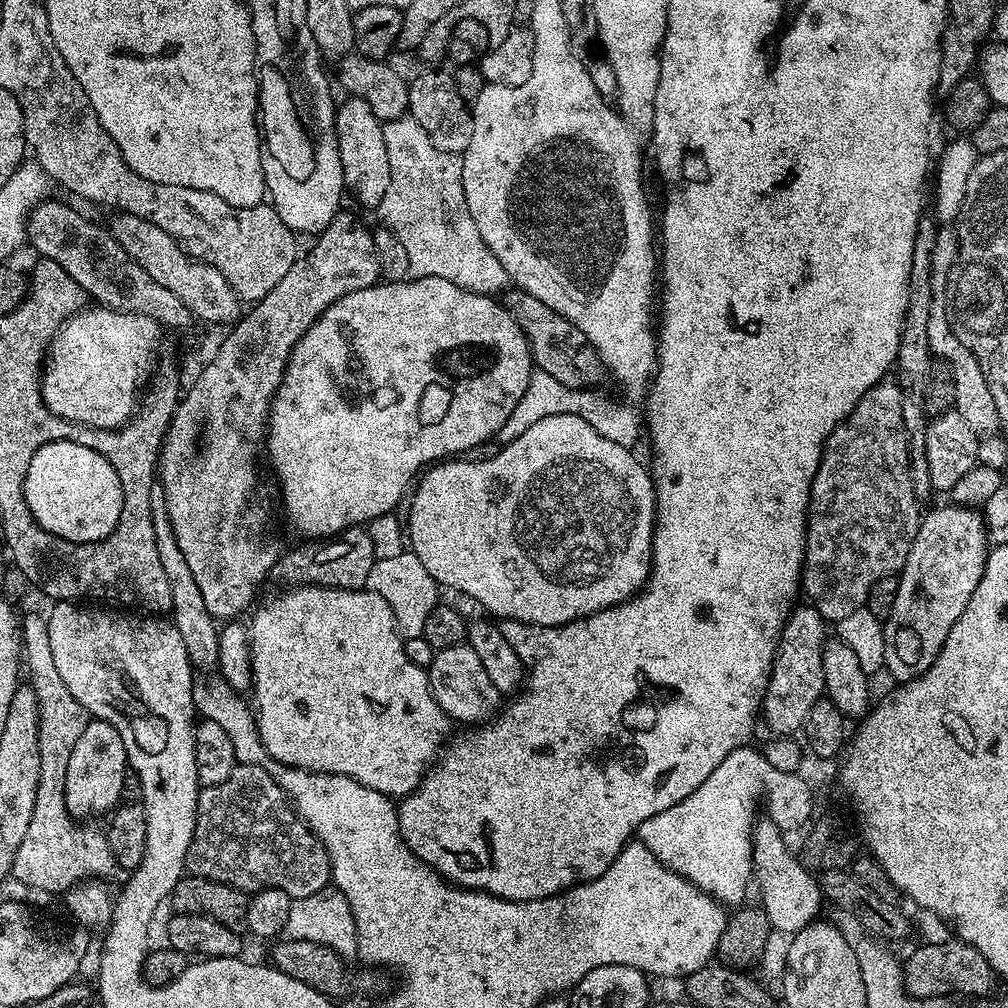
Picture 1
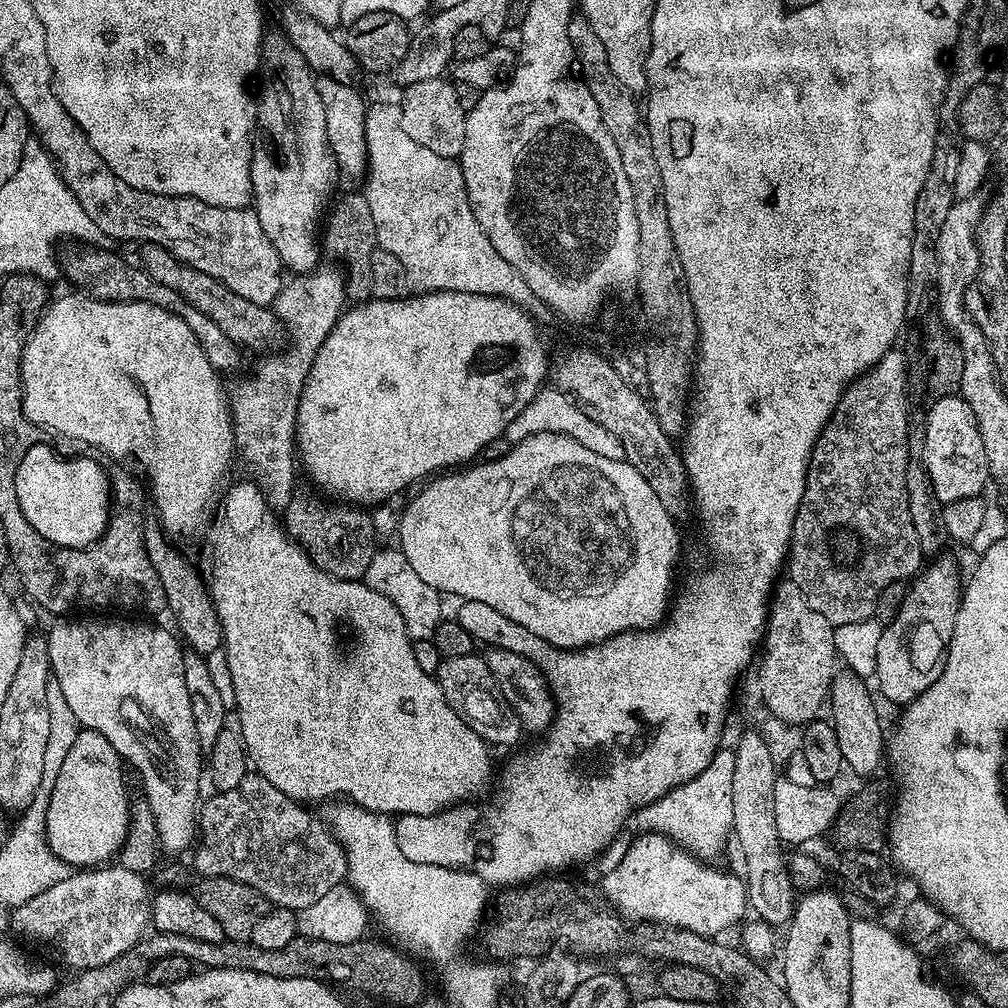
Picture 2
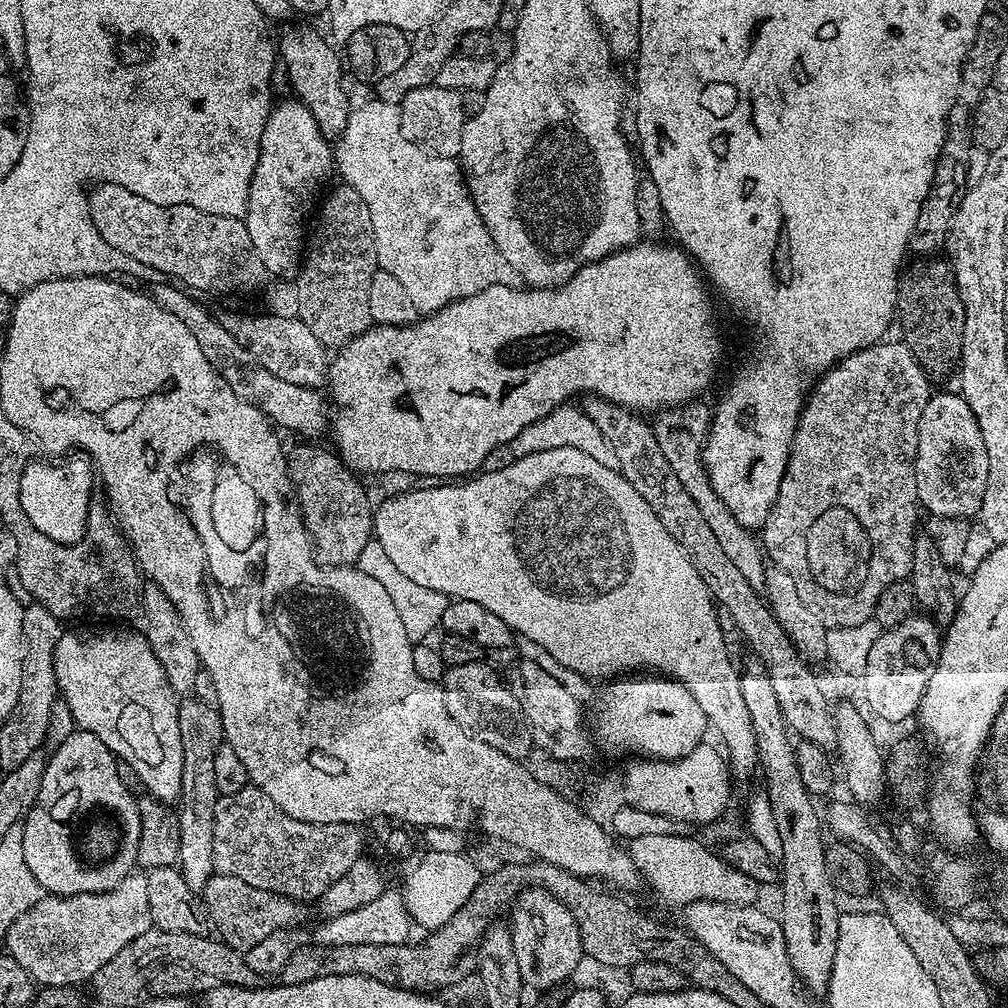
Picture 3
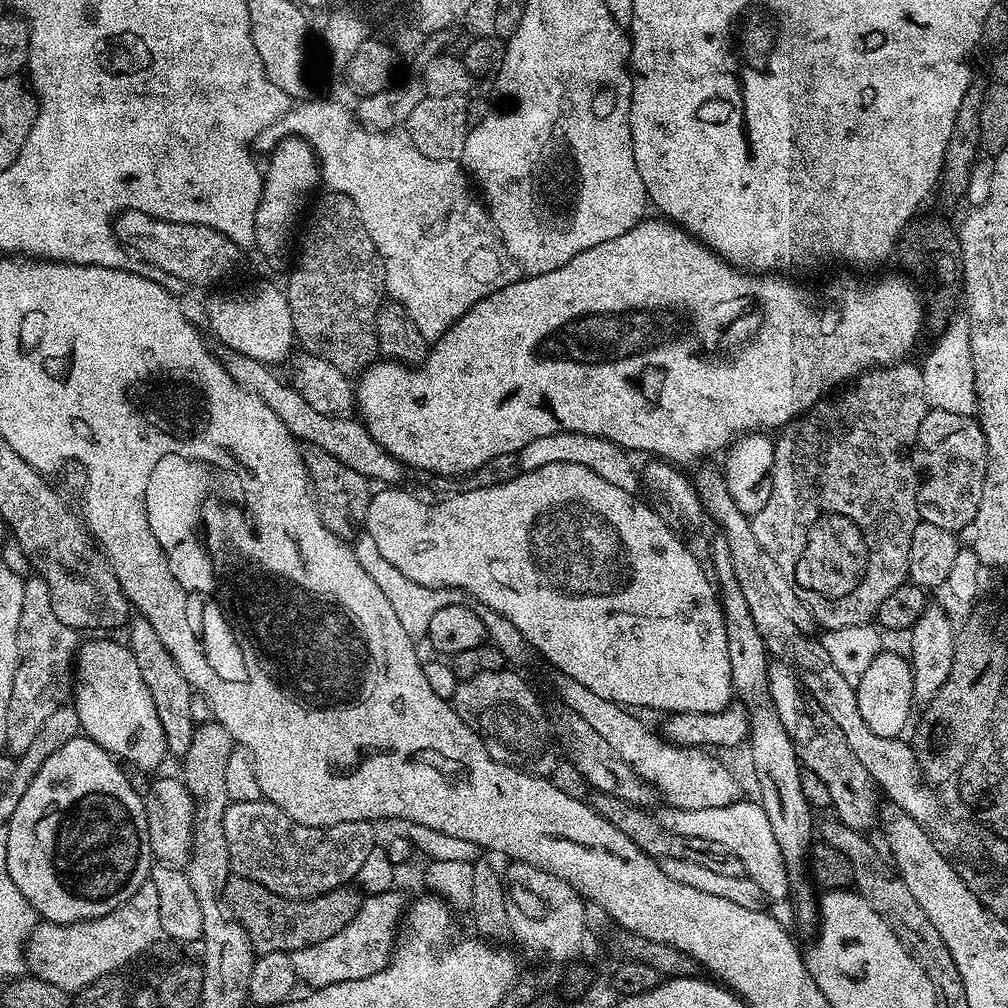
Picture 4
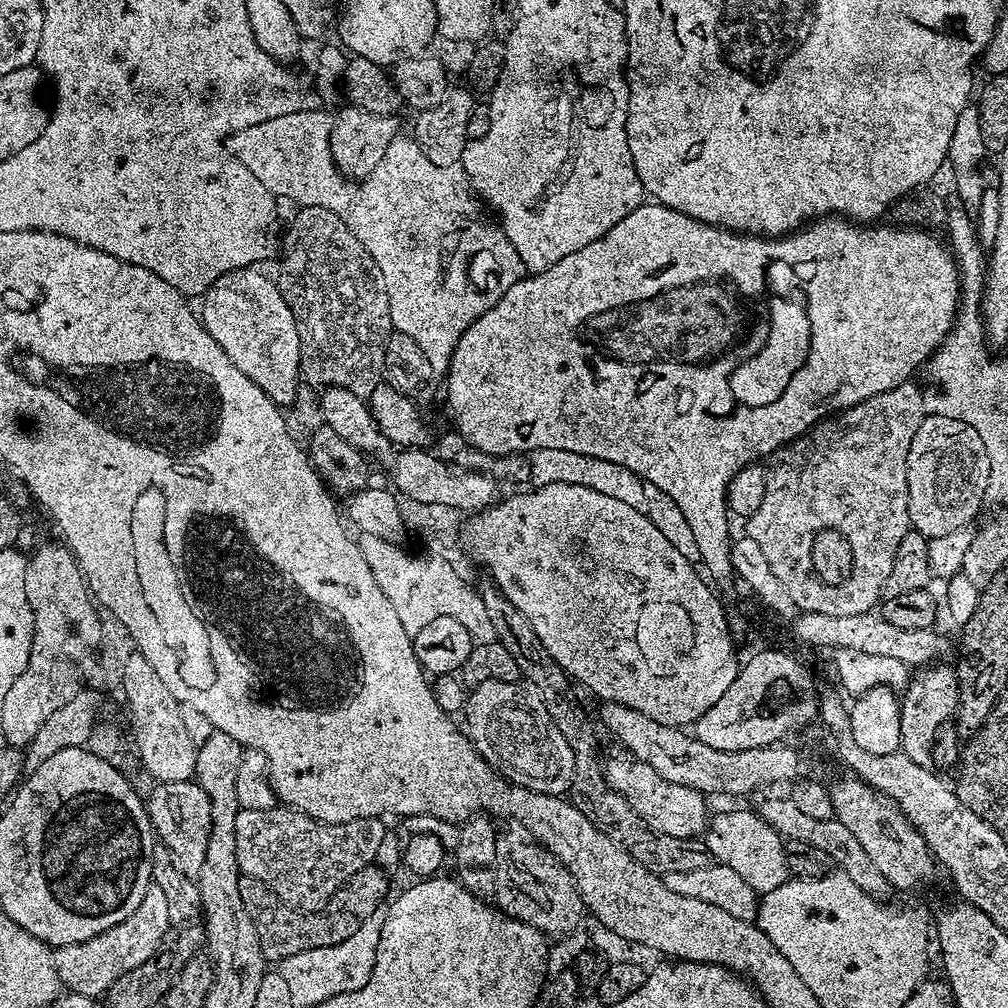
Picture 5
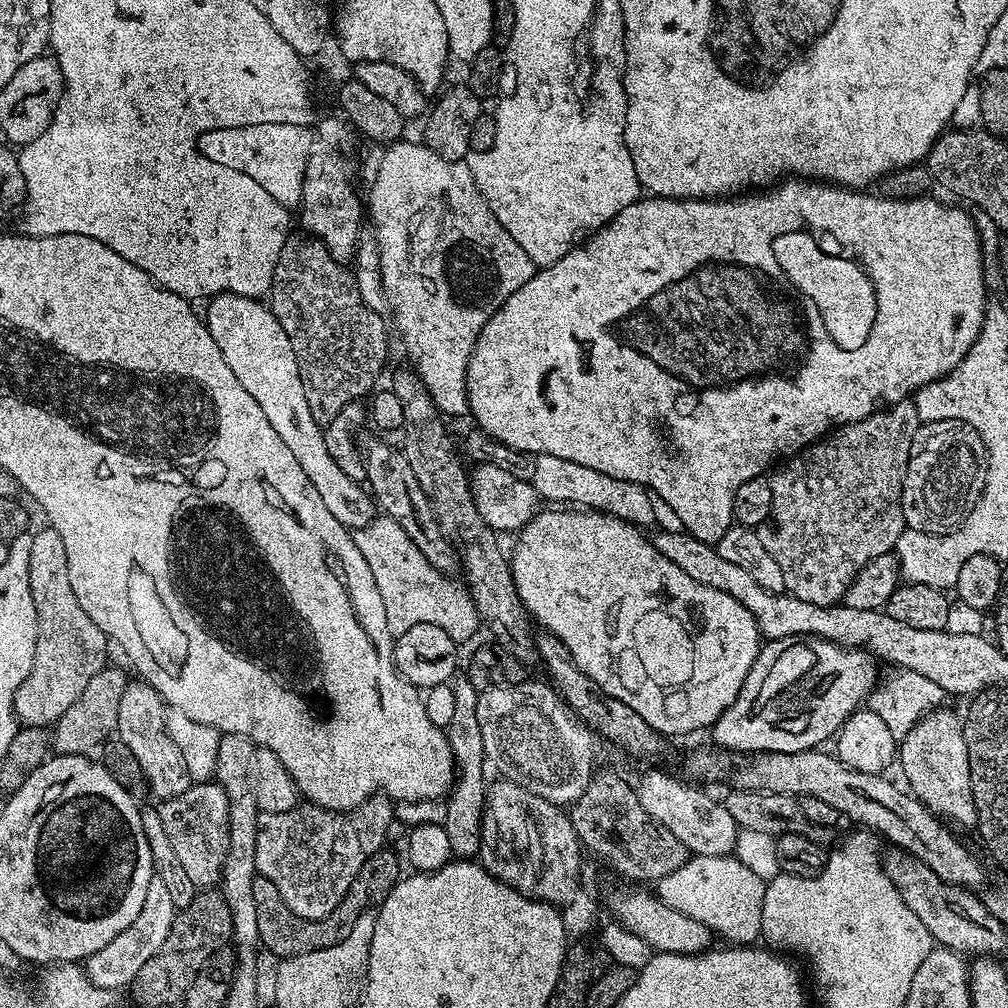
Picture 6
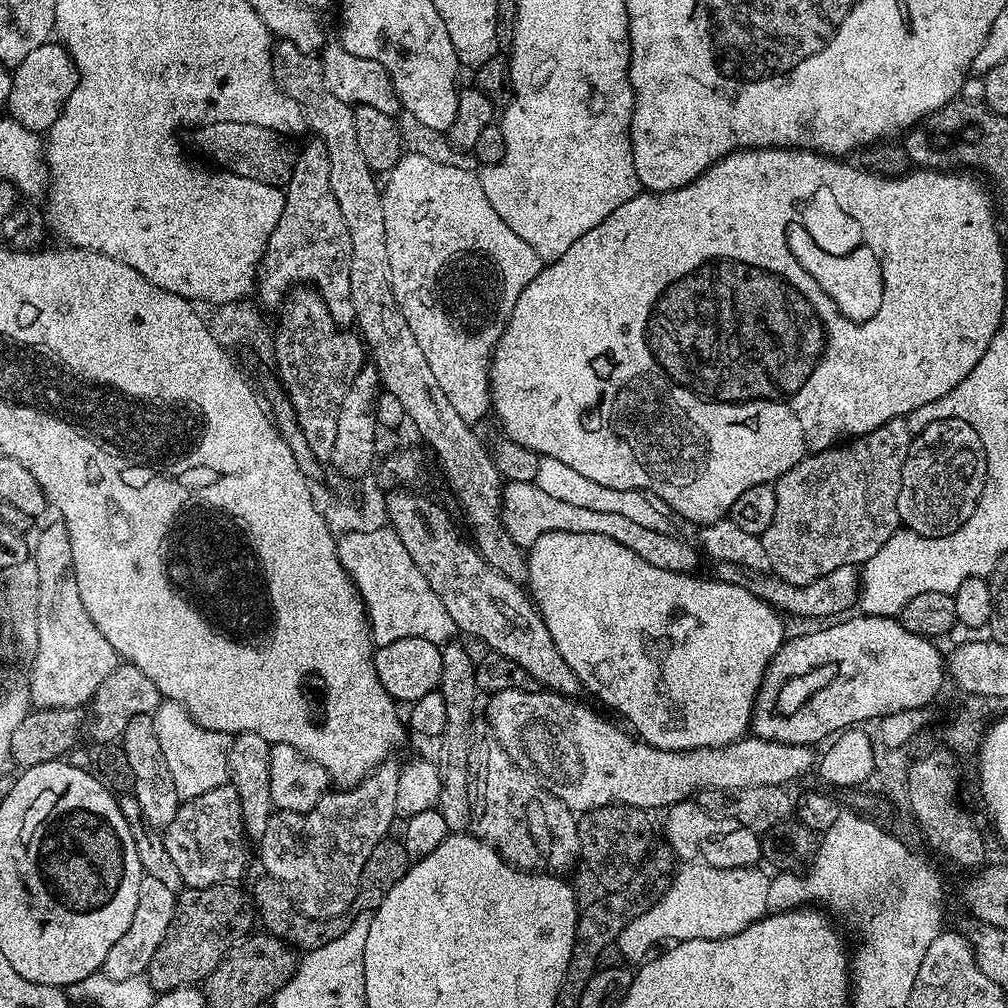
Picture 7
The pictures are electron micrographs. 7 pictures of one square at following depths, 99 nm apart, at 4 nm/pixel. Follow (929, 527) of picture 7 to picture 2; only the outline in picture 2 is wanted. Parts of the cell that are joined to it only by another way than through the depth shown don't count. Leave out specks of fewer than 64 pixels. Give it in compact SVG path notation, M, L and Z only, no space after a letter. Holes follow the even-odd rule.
M941 396L931 401L928 416L924 421L924 468L934 482L934 494L941 505L962 502L962 498L981 495L990 481L986 446L982 446L982 434L974 418L974 410L964 401L964 397Z

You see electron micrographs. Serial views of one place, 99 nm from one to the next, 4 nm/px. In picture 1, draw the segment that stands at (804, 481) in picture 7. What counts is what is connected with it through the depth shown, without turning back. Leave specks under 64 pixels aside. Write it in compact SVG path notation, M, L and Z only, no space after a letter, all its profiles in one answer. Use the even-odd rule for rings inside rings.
M885 378L866 390L851 414L828 436L820 468L812 479L802 592L812 599L809 600L811 607L825 621L839 622L846 614L865 607L870 586L874 586L878 578L896 576L903 568L922 519L908 470L908 431L902 422L902 394L895 379Z

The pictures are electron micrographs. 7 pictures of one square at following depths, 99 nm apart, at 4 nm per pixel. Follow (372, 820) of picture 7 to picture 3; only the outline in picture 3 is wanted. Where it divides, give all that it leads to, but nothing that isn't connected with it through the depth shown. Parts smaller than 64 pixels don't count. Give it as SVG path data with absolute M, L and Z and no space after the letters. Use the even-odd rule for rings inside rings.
M255 786L220 796L214 806L215 875L242 878L258 890L297 902L319 901L354 862L365 855L364 836L355 824L298 822Z

